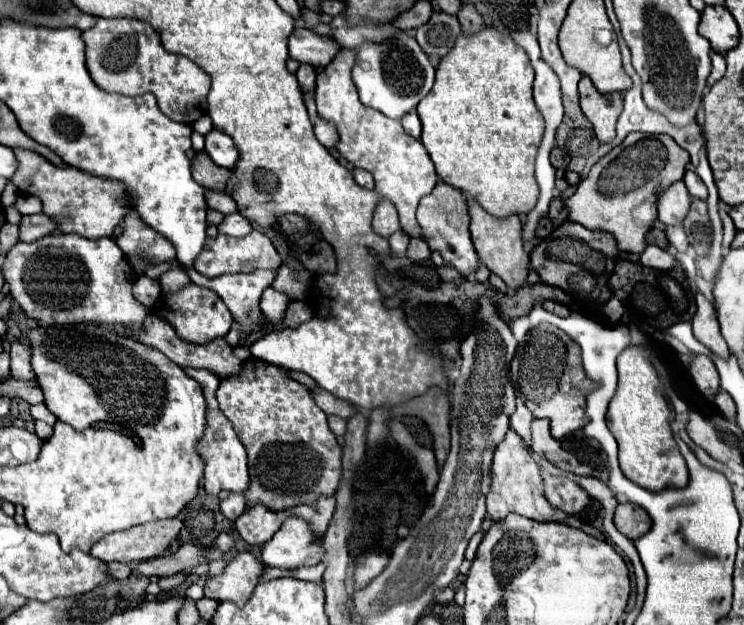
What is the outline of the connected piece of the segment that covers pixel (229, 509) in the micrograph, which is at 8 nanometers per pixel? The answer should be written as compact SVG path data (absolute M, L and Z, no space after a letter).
M231 493L228 498L224 498L222 502L220 502L220 510L222 510L222 514L226 516L226 518L230 518L230 520L236 520L242 512L244 512L244 496L242 493Z

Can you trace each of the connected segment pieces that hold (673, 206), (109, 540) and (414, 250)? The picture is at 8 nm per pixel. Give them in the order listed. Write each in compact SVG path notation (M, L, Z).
M674 182L658 196L658 220L662 224L682 224L690 208L690 194L684 182Z
M164 518L164 520L154 520L154 522L146 522L128 530L120 530L120 532L112 532L106 534L102 540L98 540L98 544L92 546L90 554L102 562L142 562L142 560L152 560L158 558L166 552L166 548L170 546L170 542L178 536L182 528L182 522L178 518Z
M410 238L410 246L408 246L406 256L416 262L430 258L430 248L426 246L426 240L424 238Z

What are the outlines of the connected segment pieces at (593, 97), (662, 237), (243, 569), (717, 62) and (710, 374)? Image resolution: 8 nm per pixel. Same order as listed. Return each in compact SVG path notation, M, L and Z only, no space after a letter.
M582 78L580 86L580 108L584 116L592 122L594 134L600 144L610 144L616 136L616 120L622 112L622 96L620 94L600 94L590 78Z
M654 226L648 234L646 234L646 242L648 244L656 244L658 248L668 248L668 240L666 240L666 234L660 226Z
M242 552L228 562L220 576L212 576L206 580L204 596L218 602L228 600L236 606L244 606L254 592L254 586L258 584L262 568L264 564L258 562L250 552Z
M712 52L712 72L708 76L708 86L714 86L726 72L726 60L722 54L716 54Z
M696 354L690 362L690 376L696 384L696 388L708 398L712 400L714 394L718 392L720 388L720 380L718 380L718 372L716 372L716 366L712 362L710 356L704 356L704 354Z

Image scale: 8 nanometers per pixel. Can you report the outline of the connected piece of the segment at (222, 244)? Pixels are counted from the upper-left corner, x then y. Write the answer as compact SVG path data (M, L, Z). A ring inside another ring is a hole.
M252 230L248 236L242 236L242 238L234 238L234 236L220 232L216 238L206 240L206 246L194 260L194 270L198 270L206 278L216 278L220 274L234 274L234 272L250 272L256 268L268 268L268 270L276 268L278 270L280 266L282 266L280 256L272 240L260 230Z

